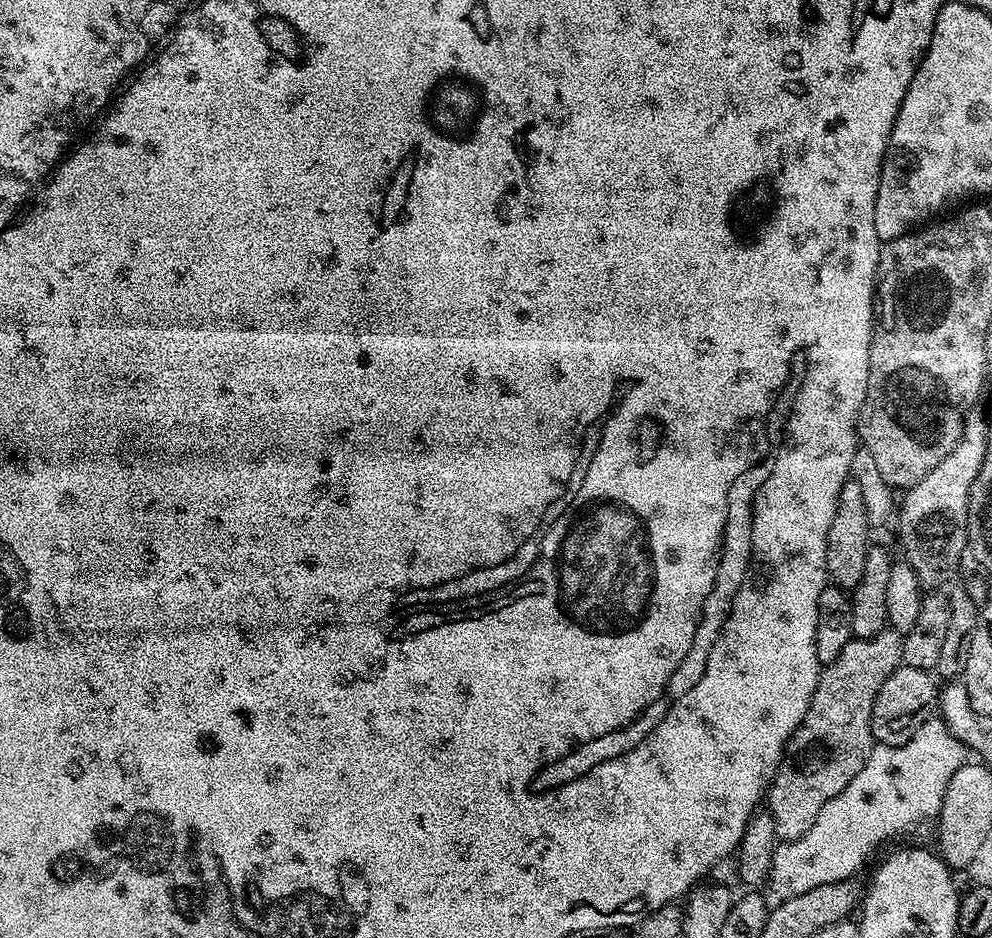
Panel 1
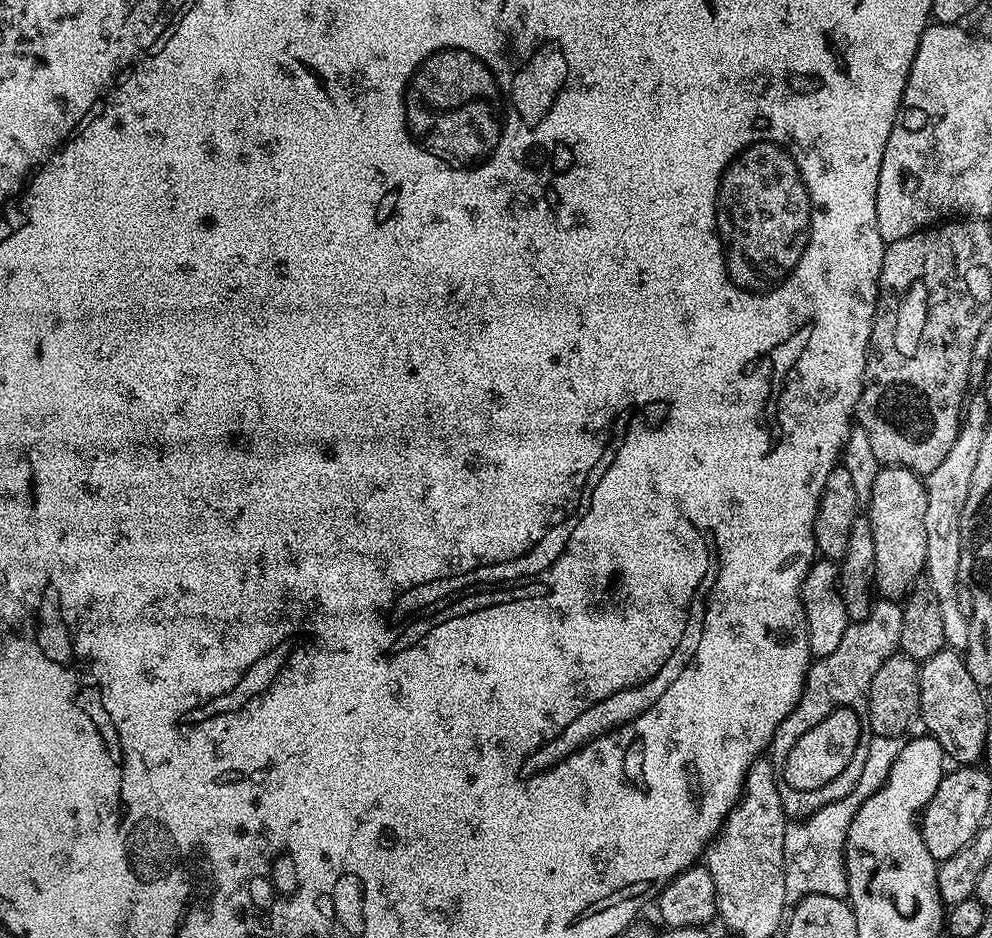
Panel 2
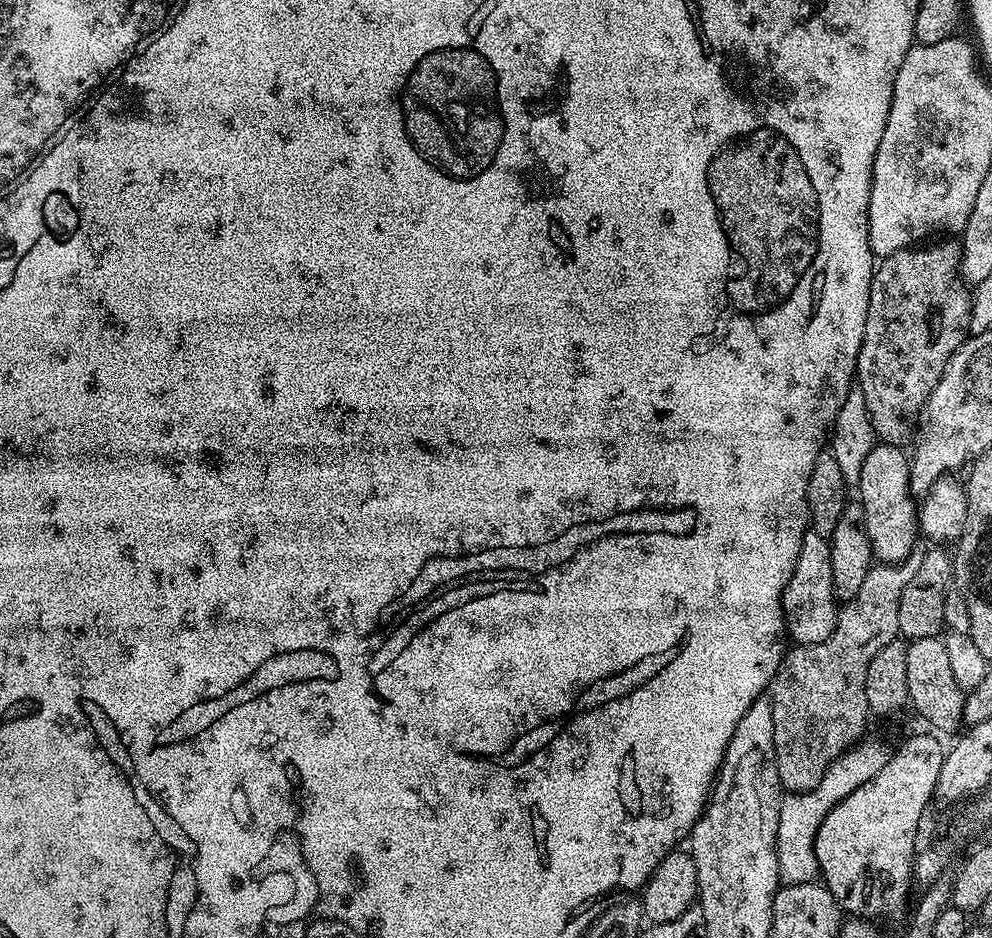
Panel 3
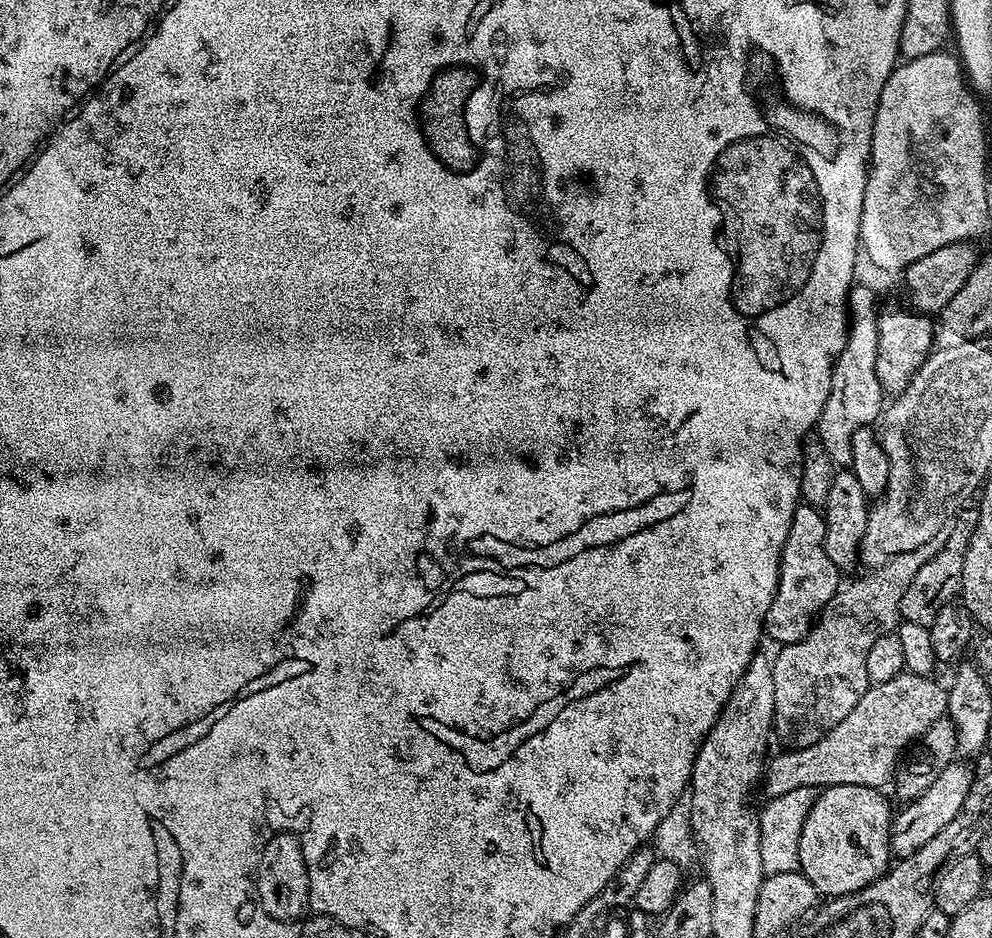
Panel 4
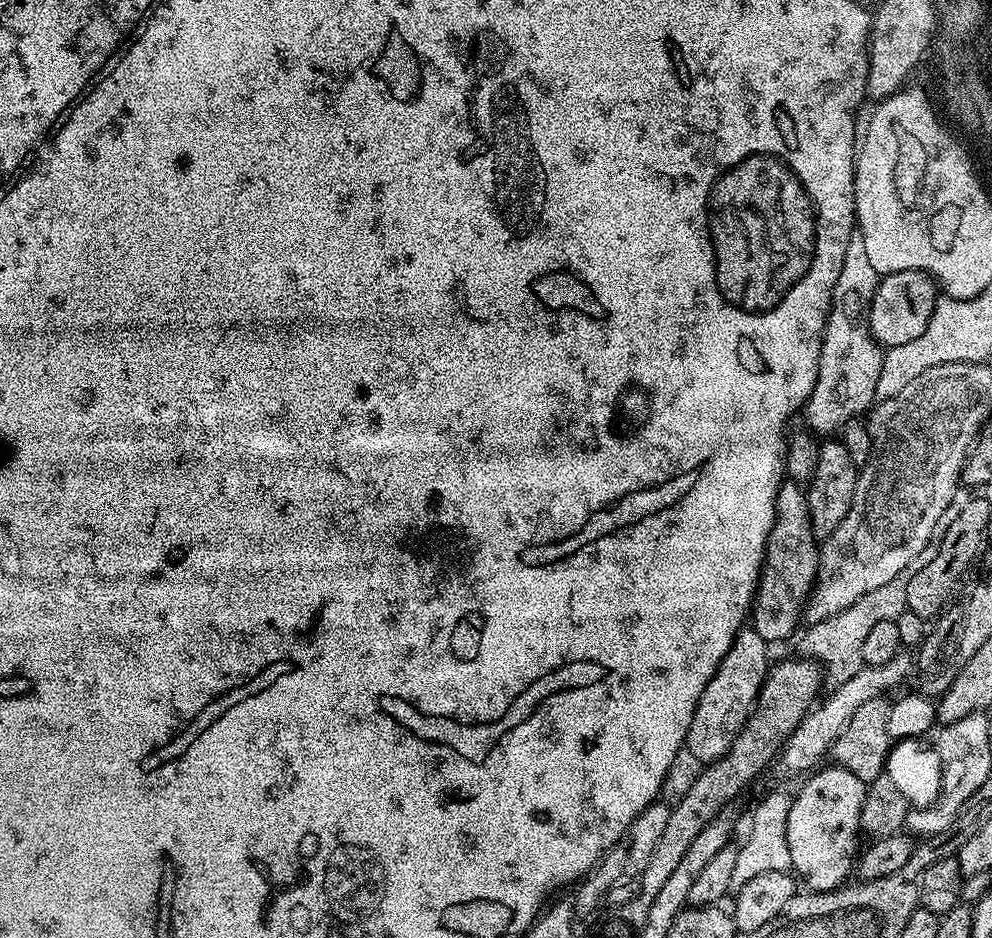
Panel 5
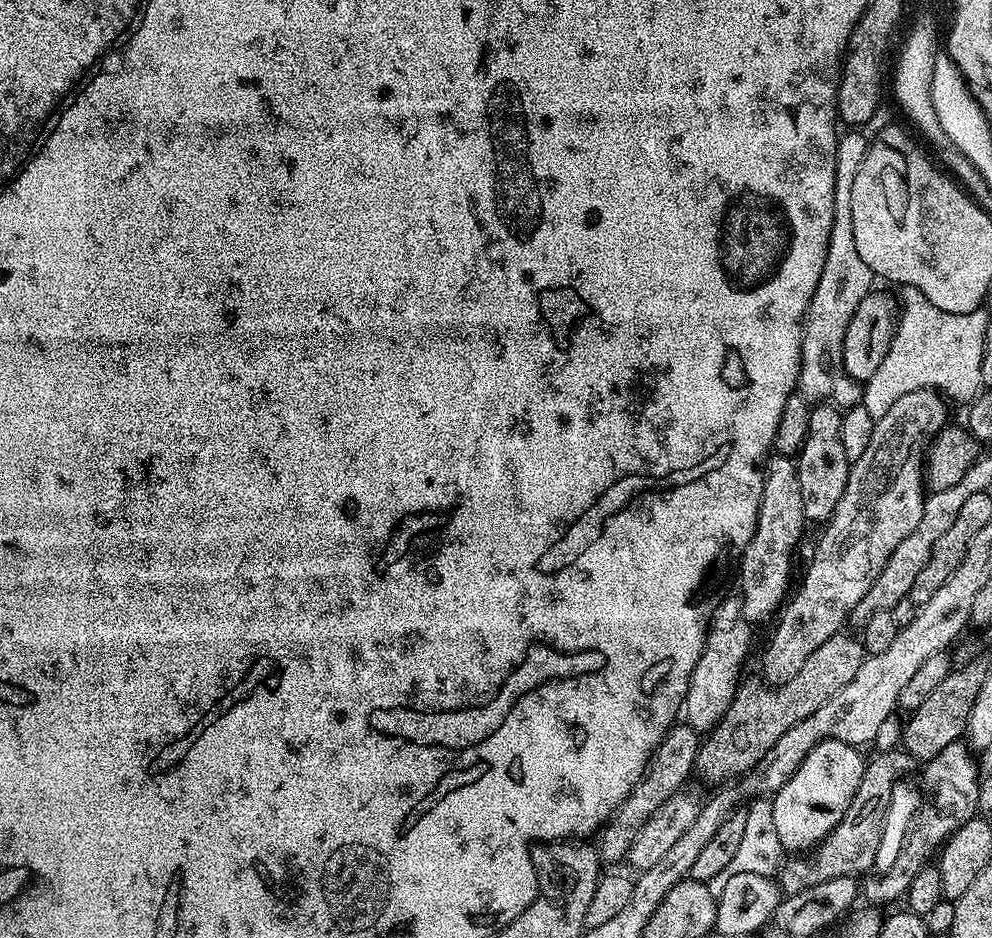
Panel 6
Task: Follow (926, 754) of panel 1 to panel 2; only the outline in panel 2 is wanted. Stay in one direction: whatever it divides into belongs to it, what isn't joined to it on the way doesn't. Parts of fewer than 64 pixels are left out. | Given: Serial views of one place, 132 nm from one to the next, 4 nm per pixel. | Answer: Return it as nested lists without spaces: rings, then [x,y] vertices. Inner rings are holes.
[[[872,736],[866,744],[862,778],[858,778],[854,790],[850,794],[846,794],[846,798],[838,798],[838,802],[830,802],[830,806],[822,806],[820,810],[803,817],[799,822],[789,823],[784,835],[784,873],[786,874],[786,894],[789,901],[795,902],[803,896],[813,896],[814,894],[847,897],[848,879],[844,873],[844,843],[846,834],[850,830],[850,822],[854,818],[858,806],[862,806],[862,802],[866,802],[866,798],[870,798],[870,794],[877,792],[888,779],[888,771],[892,769],[896,755],[902,750],[903,745],[904,740],[899,736]]]

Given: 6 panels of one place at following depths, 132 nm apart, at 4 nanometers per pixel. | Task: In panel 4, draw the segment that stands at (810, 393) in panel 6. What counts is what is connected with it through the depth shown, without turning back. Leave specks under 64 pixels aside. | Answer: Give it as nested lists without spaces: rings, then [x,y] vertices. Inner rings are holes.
[[[857,283],[848,294],[848,311],[850,323],[846,346],[842,346],[842,354],[838,354],[836,365],[832,367],[830,394],[826,398],[826,406],[822,406],[822,414],[814,429],[815,439],[822,442],[826,454],[830,454],[832,463],[837,466],[851,465],[854,434],[875,425],[886,404],[886,394],[876,373],[878,307],[876,308],[875,290]]]

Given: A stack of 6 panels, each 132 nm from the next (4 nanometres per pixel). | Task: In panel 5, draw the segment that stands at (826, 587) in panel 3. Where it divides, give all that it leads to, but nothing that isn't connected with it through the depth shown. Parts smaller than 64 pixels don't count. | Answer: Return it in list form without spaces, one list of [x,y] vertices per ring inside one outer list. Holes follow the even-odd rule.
[[[785,479],[776,495],[776,517],[768,535],[764,569],[760,572],[760,584],[756,587],[756,599],[750,613],[751,628],[769,646],[797,635],[796,627],[802,624],[804,605],[816,584],[819,565],[820,544],[812,529],[808,493],[795,480]]]

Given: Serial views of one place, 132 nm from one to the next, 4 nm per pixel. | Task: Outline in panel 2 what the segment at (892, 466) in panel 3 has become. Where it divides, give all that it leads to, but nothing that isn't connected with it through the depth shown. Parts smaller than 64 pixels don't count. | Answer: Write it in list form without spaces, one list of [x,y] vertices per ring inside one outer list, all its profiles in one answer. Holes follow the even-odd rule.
[[[891,466],[881,467],[878,478],[874,478],[874,490],[866,506],[874,534],[874,588],[881,597],[889,600],[899,601],[907,597],[924,570],[928,505],[924,485],[925,481],[916,473]]]

